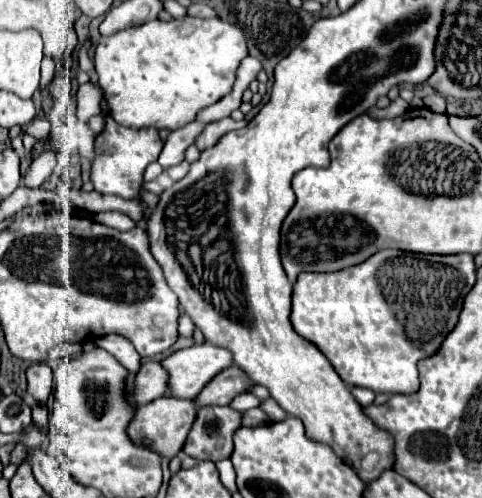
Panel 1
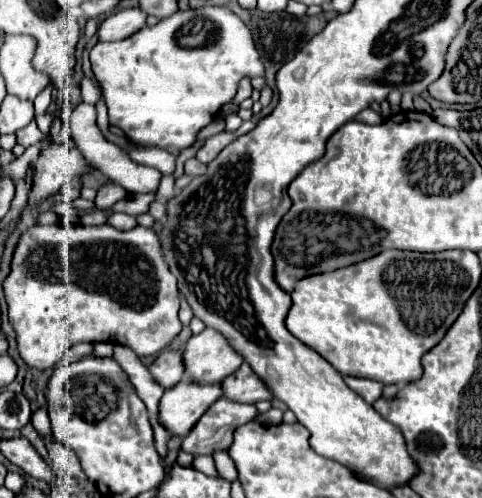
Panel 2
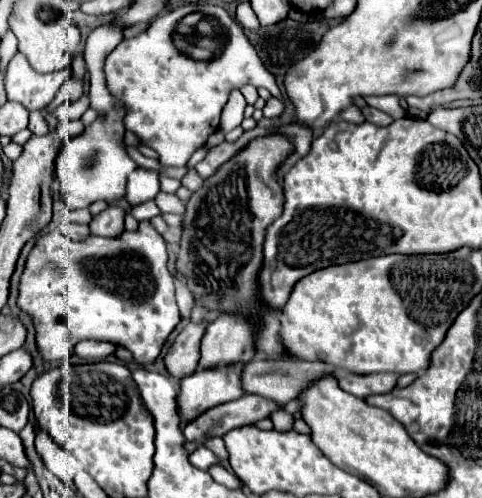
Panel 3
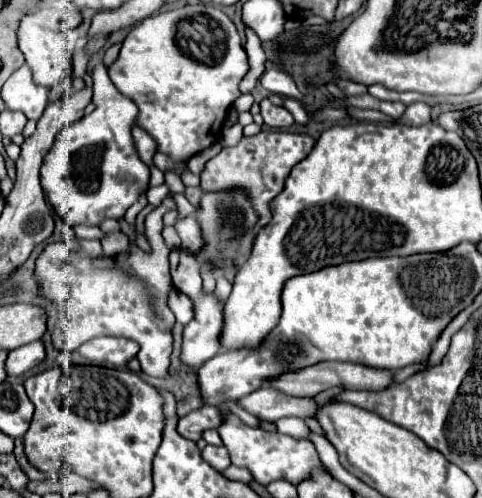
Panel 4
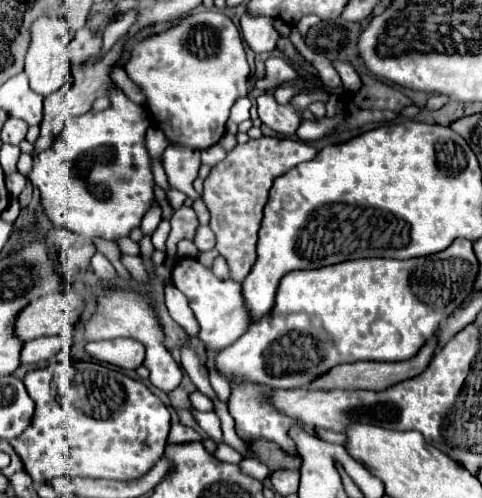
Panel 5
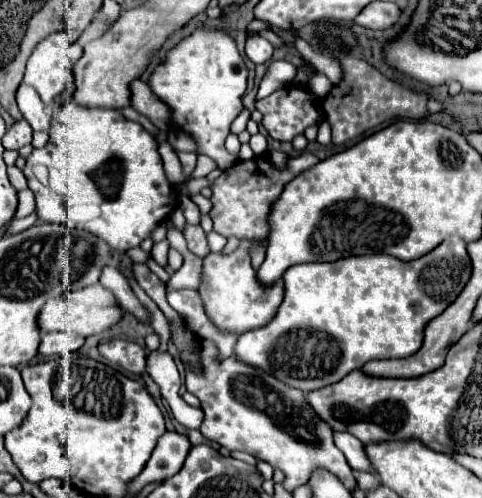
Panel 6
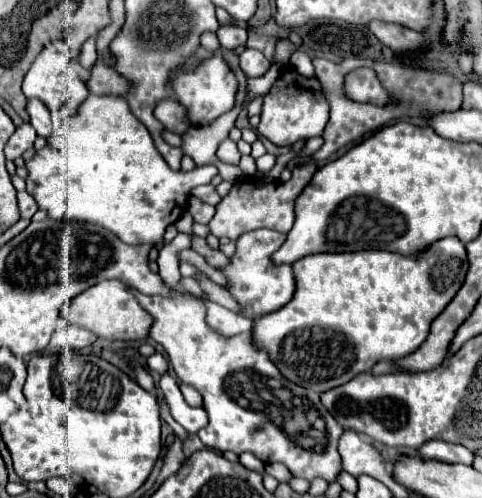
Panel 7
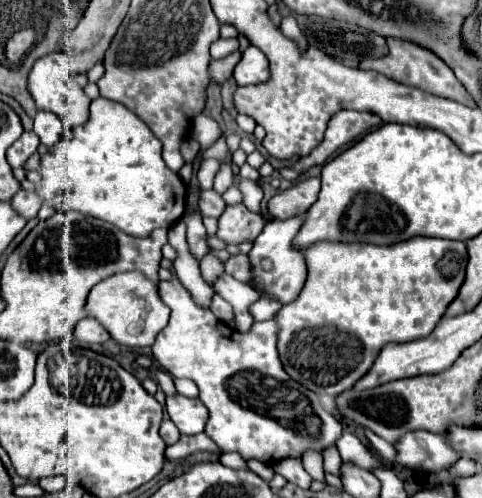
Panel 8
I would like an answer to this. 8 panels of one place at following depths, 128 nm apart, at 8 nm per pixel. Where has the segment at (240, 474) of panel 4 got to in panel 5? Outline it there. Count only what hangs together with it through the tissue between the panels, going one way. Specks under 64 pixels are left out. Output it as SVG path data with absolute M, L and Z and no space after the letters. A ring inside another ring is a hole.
M244 458L244 460L240 462L240 470L242 470L244 474L248 474L248 476L258 478L258 480L268 478L268 468L264 468L264 464L260 464L258 460L252 460L252 458Z

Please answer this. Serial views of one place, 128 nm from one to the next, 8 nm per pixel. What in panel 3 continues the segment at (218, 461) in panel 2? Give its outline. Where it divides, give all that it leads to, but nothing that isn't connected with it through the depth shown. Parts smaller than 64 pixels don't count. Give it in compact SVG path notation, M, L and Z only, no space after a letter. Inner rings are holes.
M208 438L208 442L206 442L204 446L206 446L208 450L212 450L212 452L218 456L218 460L222 460L222 462L228 460L228 450L226 450L222 438Z

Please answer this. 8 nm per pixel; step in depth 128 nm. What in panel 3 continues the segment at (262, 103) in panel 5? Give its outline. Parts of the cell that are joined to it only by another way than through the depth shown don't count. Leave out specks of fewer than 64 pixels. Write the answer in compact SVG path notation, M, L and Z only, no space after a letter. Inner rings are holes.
M272 96L272 98L266 102L266 106L264 106L264 116L266 116L266 118L274 118L274 116L282 114L282 110L284 110L284 104L282 104L278 98Z

